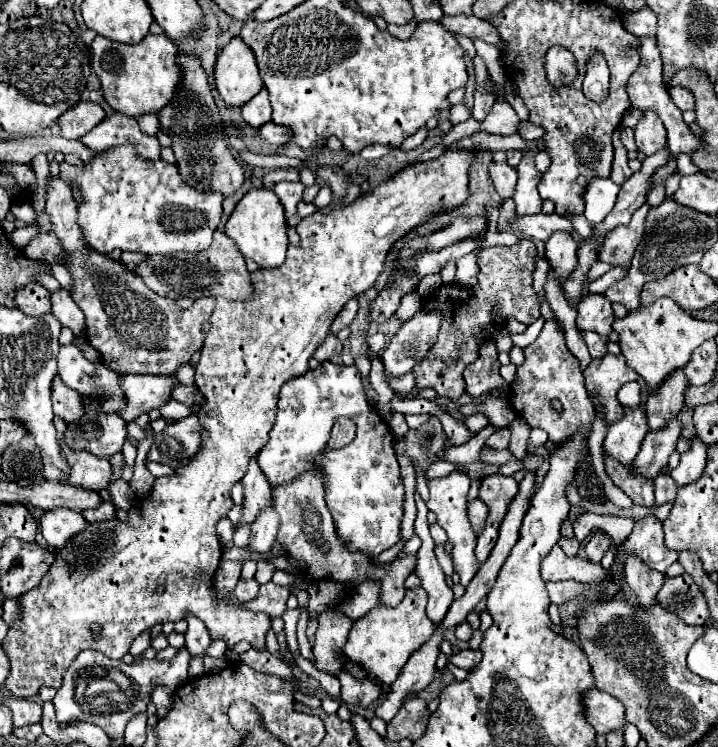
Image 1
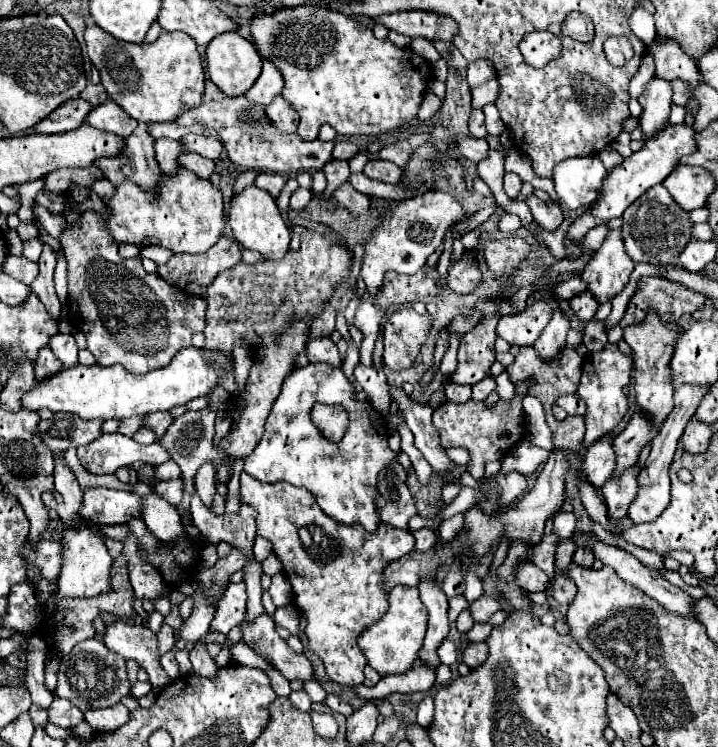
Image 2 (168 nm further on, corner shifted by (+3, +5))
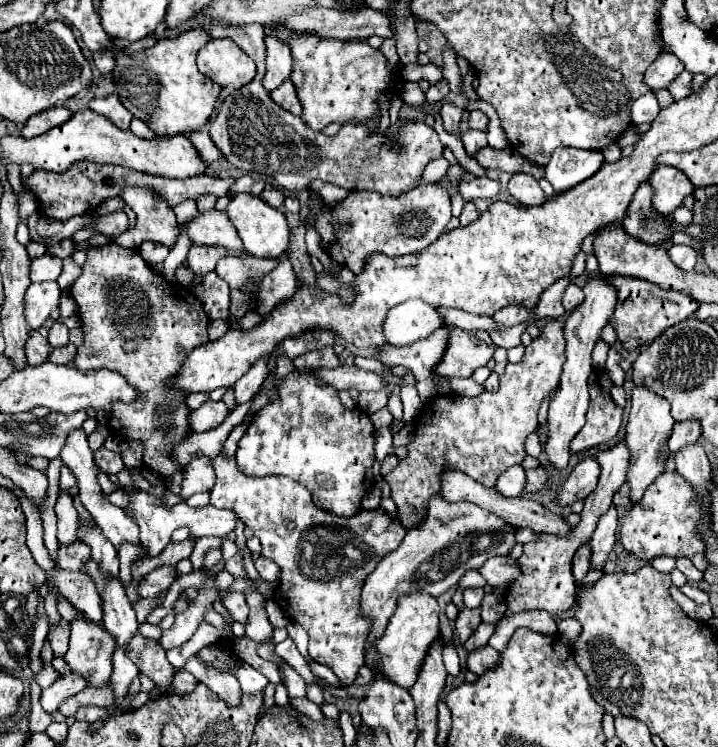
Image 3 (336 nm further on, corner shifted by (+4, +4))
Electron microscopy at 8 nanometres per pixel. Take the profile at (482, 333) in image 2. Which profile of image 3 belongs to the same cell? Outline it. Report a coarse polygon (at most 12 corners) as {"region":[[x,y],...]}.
{"region":[[452,330],[438,374],[470,378],[494,356],[488,332]]}

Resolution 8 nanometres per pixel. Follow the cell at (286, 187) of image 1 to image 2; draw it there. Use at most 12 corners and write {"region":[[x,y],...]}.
{"region":[[259,173],[255,187],[265,189],[273,197],[285,185],[283,175]]}

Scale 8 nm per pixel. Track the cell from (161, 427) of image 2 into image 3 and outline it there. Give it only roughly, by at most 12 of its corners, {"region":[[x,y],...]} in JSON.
{"region":[[90,246],[70,296],[78,370],[144,394],[110,430],[170,476],[188,434],[164,388],[208,342],[202,302],[138,250]]}

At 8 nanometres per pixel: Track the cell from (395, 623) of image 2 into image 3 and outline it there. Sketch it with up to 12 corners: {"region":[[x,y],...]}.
{"region":[[398,596],[372,644],[378,670],[406,690],[440,636],[438,602]]}

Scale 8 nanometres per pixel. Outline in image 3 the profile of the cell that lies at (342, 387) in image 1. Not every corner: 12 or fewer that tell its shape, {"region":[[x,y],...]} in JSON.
{"region":[[292,370],[238,442],[248,476],[288,476],[356,516],[374,426]]}

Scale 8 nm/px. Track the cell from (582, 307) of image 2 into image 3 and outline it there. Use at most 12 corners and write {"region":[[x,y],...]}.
{"region":[[570,284],[564,292],[562,306],[572,312],[584,302],[580,286]]}

